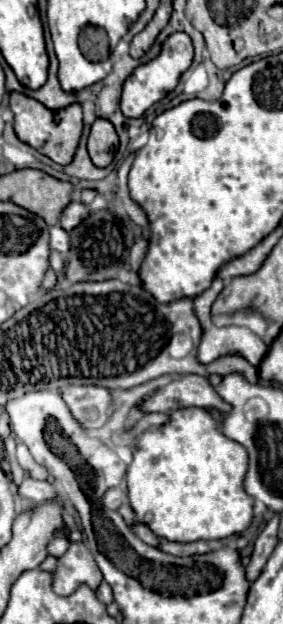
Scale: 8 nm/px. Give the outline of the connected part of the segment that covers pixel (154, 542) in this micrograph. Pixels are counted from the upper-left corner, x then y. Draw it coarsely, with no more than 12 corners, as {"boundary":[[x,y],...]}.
{"boundary":[[136,524],[132,532],[150,546],[160,546],[160,538],[146,526]]}

